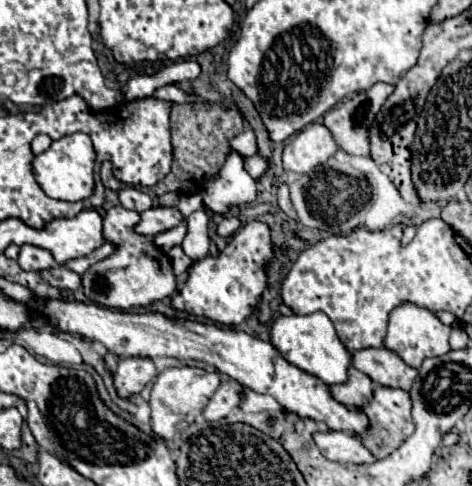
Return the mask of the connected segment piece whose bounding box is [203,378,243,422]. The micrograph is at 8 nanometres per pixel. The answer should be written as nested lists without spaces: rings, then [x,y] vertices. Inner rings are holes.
[[[225,378],[217,388],[217,392],[213,394],[213,398],[209,400],[209,404],[205,406],[203,414],[211,422],[221,420],[241,402],[241,398],[243,398],[243,386],[233,378]]]

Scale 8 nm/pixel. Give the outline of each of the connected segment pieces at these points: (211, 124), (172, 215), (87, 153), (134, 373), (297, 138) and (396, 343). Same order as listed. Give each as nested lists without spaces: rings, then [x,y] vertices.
[[[173,104],[171,106],[171,144],[173,144],[173,164],[165,180],[161,180],[165,190],[175,190],[181,194],[195,194],[201,190],[203,182],[215,176],[223,162],[225,150],[229,150],[229,140],[243,132],[243,116],[237,108],[221,110],[215,104]]]
[[[157,206],[149,208],[141,214],[141,222],[137,224],[137,232],[145,236],[155,236],[161,232],[167,232],[183,222],[183,216],[173,206]]]
[[[77,132],[71,136],[63,136],[59,140],[53,140],[49,150],[35,156],[33,176],[49,198],[79,202],[89,198],[89,194],[93,194],[93,166],[95,166],[95,154],[93,154],[91,138],[83,132]]]
[[[123,358],[119,362],[117,372],[113,374],[113,380],[119,396],[129,398],[131,394],[141,392],[143,386],[151,382],[155,374],[157,368],[149,358]]]
[[[313,122],[285,142],[283,170],[309,174],[315,166],[327,162],[335,152],[337,146],[329,130],[323,124]]]
[[[403,302],[397,308],[393,308],[389,314],[389,328],[387,328],[387,336],[383,344],[385,348],[397,352],[405,360],[405,364],[419,368],[425,358],[435,358],[451,350],[447,342],[449,332],[451,332],[451,326],[445,326],[431,310],[411,304],[411,302]]]

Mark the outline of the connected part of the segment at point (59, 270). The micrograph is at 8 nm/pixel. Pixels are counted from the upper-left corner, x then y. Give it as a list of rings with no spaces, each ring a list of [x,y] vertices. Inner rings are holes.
[[[55,266],[53,270],[43,270],[41,276],[55,288],[69,288],[77,290],[81,286],[81,276],[77,272],[65,270],[63,266]]]

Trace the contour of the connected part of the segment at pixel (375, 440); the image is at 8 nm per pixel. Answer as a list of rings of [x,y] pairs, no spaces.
[[[377,386],[373,390],[371,400],[365,406],[359,406],[363,414],[369,418],[369,428],[363,434],[353,434],[363,442],[363,446],[377,458],[383,460],[387,454],[397,450],[403,440],[407,440],[413,434],[413,422],[411,422],[411,398],[405,390],[399,388],[387,388],[387,386]]]

